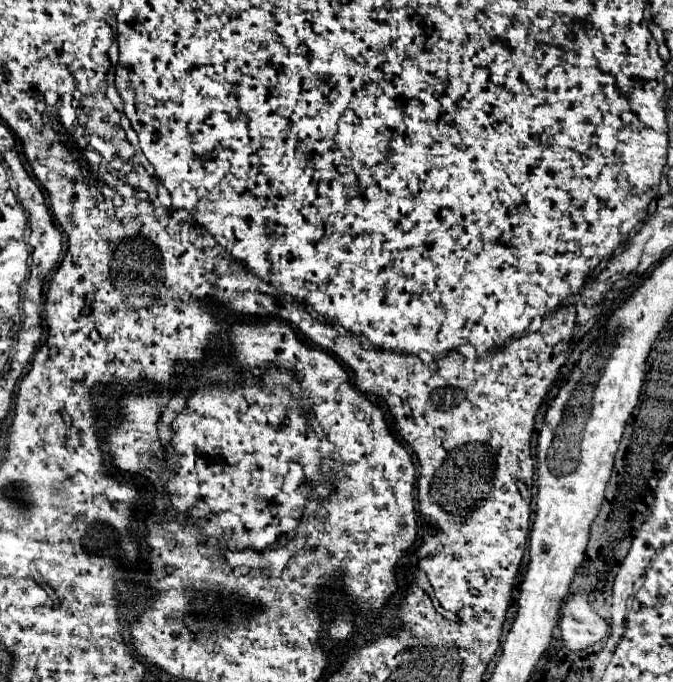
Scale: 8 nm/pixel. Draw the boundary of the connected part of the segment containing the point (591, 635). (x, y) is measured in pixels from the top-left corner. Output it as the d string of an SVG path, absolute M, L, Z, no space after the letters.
M569 595L561 607L561 637L569 651L583 651L611 633L583 595Z

